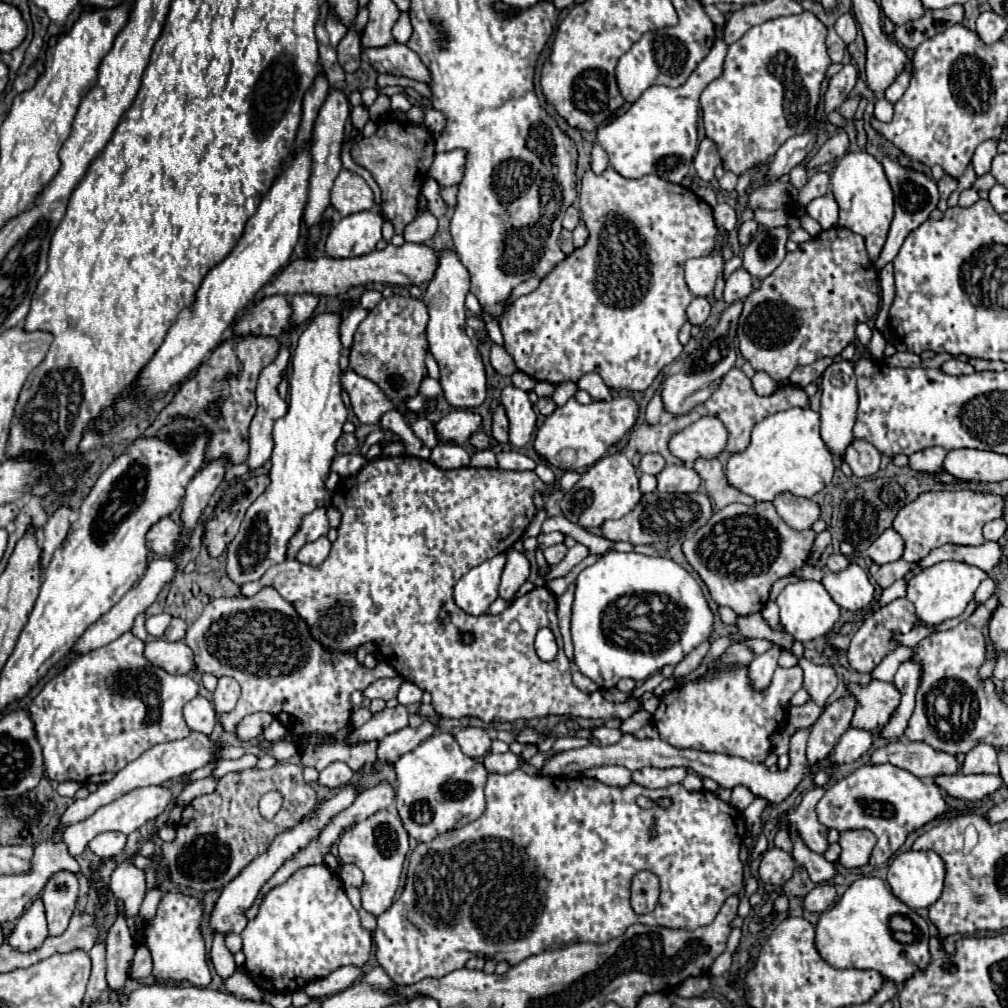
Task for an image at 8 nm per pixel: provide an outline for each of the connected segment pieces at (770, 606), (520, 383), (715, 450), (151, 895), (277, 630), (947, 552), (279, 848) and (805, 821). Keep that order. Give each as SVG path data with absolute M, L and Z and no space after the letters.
M769 601L761 613L763 613L765 621L769 623L769 627L777 631L779 629L779 607L777 607L777 603L775 601Z
M517 371L511 379L513 379L513 385L519 387L519 389L523 389L523 391L531 391L535 387L535 379L531 379L529 375L525 375L521 371Z
M705 415L681 433L677 433L669 441L669 451L681 461L697 461L697 459L717 459L727 445L727 429L725 425Z
M153 887L151 891L147 891L147 895L143 899L143 905L141 905L141 911L139 911L139 917L145 919L145 921L151 921L155 911L157 911L159 899L161 899L161 887Z
M263 587L263 589L261 589L259 593L255 593L253 597L219 597L219 599L213 599L213 601L205 607L203 615L187 629L187 645L191 647L191 651L193 651L193 655L195 655L195 667L197 667L199 673L213 673L215 677L229 675L229 677L235 677L235 679L239 681L239 685L241 685L241 697L239 697L237 707L235 707L233 711L229 711L229 713L225 713L225 715L219 717L219 723L223 725L225 731L233 731L235 725L237 725L245 715L265 711L265 713L271 713L277 721L281 721L281 723L285 725L285 729L291 733L291 737L299 743L299 757L301 757L301 765L303 765L303 767L313 767L313 769L321 771L321 769L325 769L325 767L327 767L329 763L333 763L333 761L343 761L343 763L347 763L353 771L361 771L365 765L373 765L373 763L377 761L377 747L379 747L377 741L367 741L367 743L357 743L357 745L347 743L347 731L349 731L349 727L351 727L351 713L353 713L351 693L353 693L355 689L367 689L367 687L369 687L373 681L377 681L377 679L395 677L395 675L397 675L395 669L393 669L391 665L387 665L385 661L377 663L375 669L367 669L367 667L363 667L363 665L357 661L355 653L331 651L331 649L323 647L317 639L311 637L311 631L309 631L307 623L297 615L295 607L279 595L277 589L273 589L273 587Z
M985 541L983 545L977 545L977 547L963 547L963 545L943 545L935 551L931 551L925 559L919 561L919 567L915 571L911 571L911 575L915 575L917 571L925 569L925 567L931 567L935 563L941 563L941 561L961 561L961 563L967 563L967 565L973 565L973 567L979 567L983 569L985 573L989 573L993 567L997 567L1003 559L1003 549L997 541Z
M351 785L341 787L331 799L327 799L325 803L321 803L319 809L317 809L313 815L309 815L307 819L303 819L301 823L297 823L291 831L285 831L283 835L277 835L275 841L271 843L271 847L269 847L263 855L259 855L255 861L251 861L251 863L221 891L221 897L219 897L213 913L211 913L211 927L213 927L213 931L215 931L215 933L229 933L229 931L241 933L241 931L245 929L245 925L247 925L245 909L251 907L251 903L255 901L255 897L257 897L259 889L263 887L263 883L265 883L291 855L295 855L295 851L307 847L307 843L309 843L311 839L315 839L315 835L319 835L319 831L321 831L339 811L347 809L347 807L355 801L355 797L357 797L357 795L355 795L355 789L353 789Z
M823 787L811 789L803 797L801 805L797 809L791 809L781 821L783 827L787 827L791 823L791 827L795 827L795 831L799 831L799 835L803 835L803 841L815 853L825 853L829 849L829 841L827 841L829 829L825 825L821 825L815 815L815 803L823 797L823 793L825 793Z

